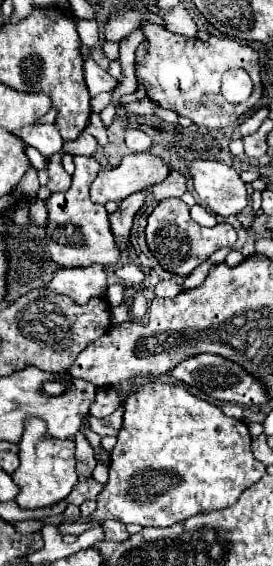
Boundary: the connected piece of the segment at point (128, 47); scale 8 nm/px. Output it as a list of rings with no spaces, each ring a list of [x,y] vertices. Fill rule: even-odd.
[[[135,30],[131,32],[127,38],[119,40],[119,64],[121,64],[121,72],[123,72],[123,82],[127,82],[127,88],[123,88],[123,84],[113,92],[113,106],[117,106],[117,98],[121,98],[123,94],[131,94],[136,92],[138,83],[135,78],[135,50],[143,40],[143,32]]]

